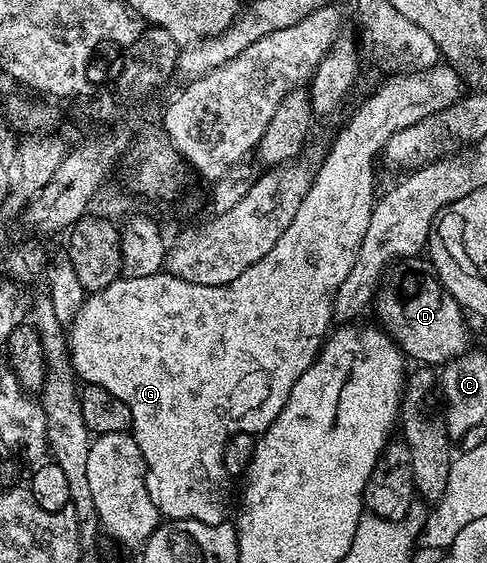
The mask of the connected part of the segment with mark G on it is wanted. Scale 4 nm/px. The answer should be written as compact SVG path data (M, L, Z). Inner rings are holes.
M439 62L432 68L425 68L422 72L412 72L406 75L394 74L391 75L389 79L390 81L388 81L387 84L380 85L379 88L351 114L350 121L335 134L334 141L331 142L330 149L327 150L326 157L322 160L322 165L316 168L314 172L314 180L310 183L308 194L304 194L304 202L300 202L300 210L296 210L296 218L292 218L292 223L288 225L288 230L284 230L284 234L280 234L280 242L276 242L276 246L272 246L272 250L268 250L268 254L264 254L264 258L260 258L260 262L252 262L252 266L248 266L248 270L244 270L244 274L240 274L240 278L232 278L232 282L228 282L224 286L200 286L196 282L184 282L180 278L171 276L170 273L165 270L156 272L148 277L122 276L111 282L110 285L104 286L100 291L89 293L89 295L85 297L74 320L69 323L69 360L73 365L74 375L79 381L87 384L104 386L104 390L108 390L108 394L116 394L116 398L120 398L120 402L124 402L124 406L128 406L128 410L132 410L132 422L134 423L132 435L136 446L140 446L140 454L146 463L146 485L148 486L148 494L152 498L154 505L157 506L159 513L161 513L166 520L199 520L200 522L208 522L209 524L221 524L227 519L226 503L230 500L230 484L232 484L232 480L231 477L226 475L226 471L224 470L224 446L231 438L237 436L239 432L249 432L251 434L261 434L265 432L266 427L278 417L280 410L284 410L284 406L288 402L288 394L292 394L292 386L296 386L300 374L304 374L304 370L308 370L308 366L312 366L312 362L318 356L318 351L320 351L324 341L327 339L328 333L332 328L332 321L334 320L334 295L340 286L340 282L344 282L344 278L348 278L348 270L352 270L352 266L356 262L358 251L364 242L364 234L368 230L368 218L372 218L372 210L374 209L376 199L376 191L374 192L374 155L376 155L377 152L379 155L379 153L385 149L388 138L392 138L392 134L396 134L396 130L404 130L404 126L412 126L432 114L443 112L448 106L452 106L457 100L462 99L464 95L464 81L462 77L459 76L458 71L455 70L451 64L445 62Z

